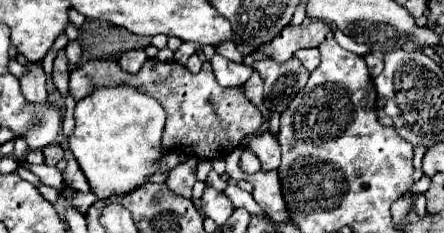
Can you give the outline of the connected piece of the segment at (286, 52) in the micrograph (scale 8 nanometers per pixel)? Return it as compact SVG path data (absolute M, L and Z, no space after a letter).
M312 21L310 25L288 25L272 45L264 45L262 53L268 53L276 61L288 61L298 49L304 47L318 47L324 41L324 35L330 27L324 21Z

